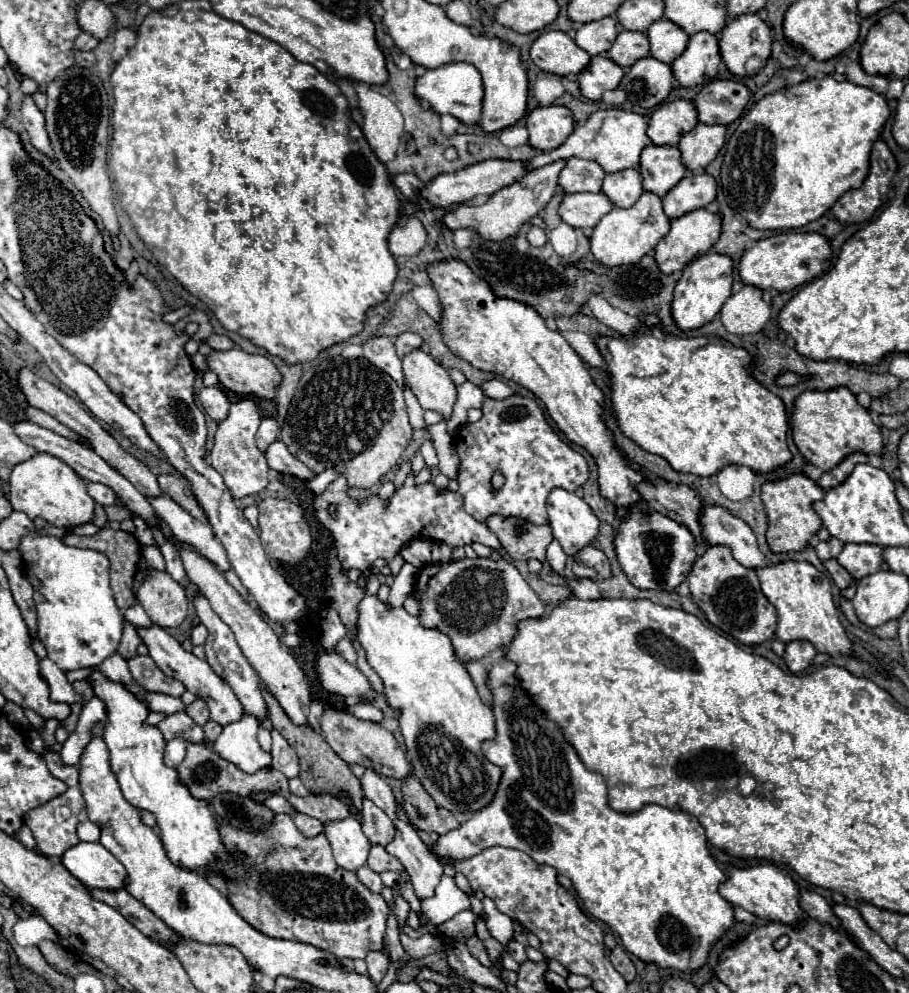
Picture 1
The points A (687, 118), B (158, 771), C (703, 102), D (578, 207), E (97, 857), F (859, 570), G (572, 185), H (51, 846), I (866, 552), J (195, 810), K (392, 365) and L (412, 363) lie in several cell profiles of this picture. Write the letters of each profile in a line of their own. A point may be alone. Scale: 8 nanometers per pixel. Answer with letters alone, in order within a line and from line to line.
A
B J
C
D
E
F I
G
H
K
L

